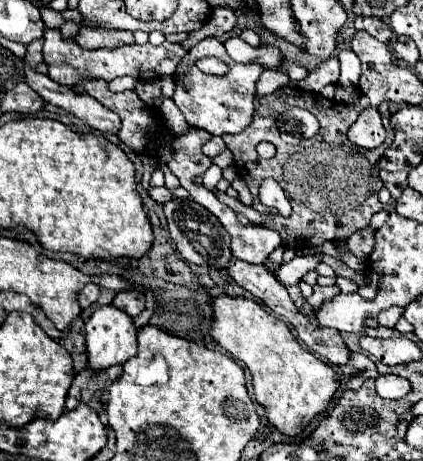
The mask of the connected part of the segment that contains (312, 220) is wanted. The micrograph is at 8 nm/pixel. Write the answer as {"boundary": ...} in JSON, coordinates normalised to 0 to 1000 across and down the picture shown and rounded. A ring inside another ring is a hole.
{"boundary":[[[667,189],[643,206],[605,210],[600,228],[605,245],[591,275],[558,293],[530,293],[525,302],[553,332],[553,362],[563,384],[572,384],[591,410],[610,410],[610,401],[629,384],[643,384],[681,423],[681,436],[690,445],[686,471],[667,471],[648,453],[624,449],[610,427],[600,427],[596,445],[605,458],[643,466],[643,475],[634,475],[624,488],[662,505],[667,531],[686,540],[728,540],[761,531],[766,523],[813,523],[842,497],[870,492],[879,466],[908,453],[894,436],[894,410],[903,406],[903,393],[894,384],[894,345],[931,302],[924,271],[908,269],[913,306],[889,323],[861,323],[823,306],[823,275],[861,236],[875,232],[870,210],[851,206],[837,228],[813,228],[766,215],[747,202]],[[676,232],[719,232],[738,241],[738,249],[747,249],[747,258],[757,262],[757,284],[738,302],[728,302],[723,315],[681,315],[662,302],[662,293],[652,293],[652,262],[634,241],[671,241]],[[615,306],[638,306],[643,315],[652,315],[657,332],[643,345],[615,345],[605,332],[605,315]]]}

